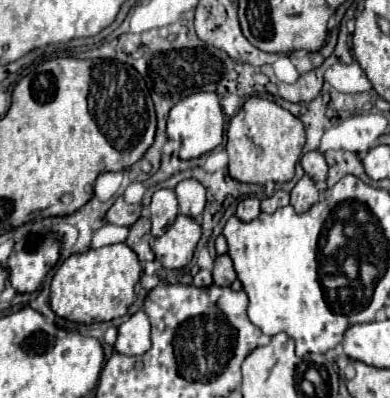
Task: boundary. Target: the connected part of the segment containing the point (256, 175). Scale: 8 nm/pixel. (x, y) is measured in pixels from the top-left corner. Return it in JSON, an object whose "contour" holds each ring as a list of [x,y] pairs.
{"contour":[[[252,96],[244,102],[228,126],[226,152],[230,156],[230,176],[238,182],[250,184],[266,184],[268,180],[288,182],[294,178],[294,166],[300,160],[304,142],[304,124],[292,112],[272,100]]]}

